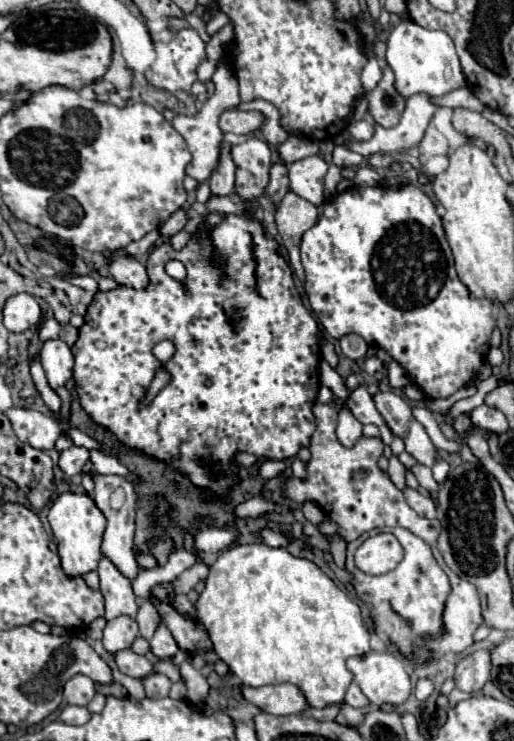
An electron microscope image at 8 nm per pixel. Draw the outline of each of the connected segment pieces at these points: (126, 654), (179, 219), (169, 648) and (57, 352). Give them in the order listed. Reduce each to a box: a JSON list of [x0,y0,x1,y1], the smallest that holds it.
[[114,648,152,680],[160,208,186,238],[150,624,178,658],[40,340,74,388]]

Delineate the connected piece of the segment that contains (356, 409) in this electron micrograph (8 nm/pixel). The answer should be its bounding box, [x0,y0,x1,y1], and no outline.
[348,384,394,444]

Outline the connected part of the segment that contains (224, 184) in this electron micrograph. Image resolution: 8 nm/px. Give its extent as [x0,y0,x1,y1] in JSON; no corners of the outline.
[208,140,234,196]

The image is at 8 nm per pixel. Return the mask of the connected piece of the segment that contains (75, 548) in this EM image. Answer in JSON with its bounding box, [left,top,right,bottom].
[48,492,106,576]

